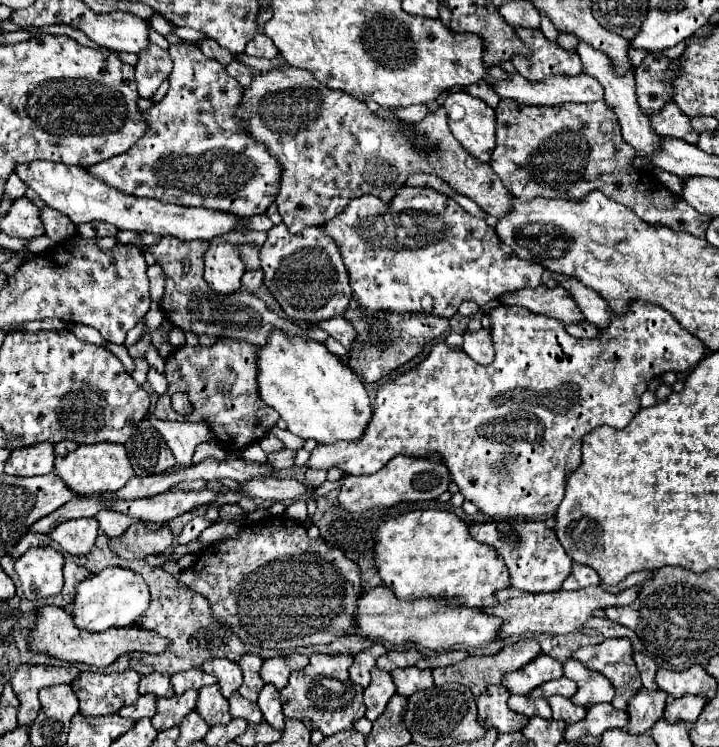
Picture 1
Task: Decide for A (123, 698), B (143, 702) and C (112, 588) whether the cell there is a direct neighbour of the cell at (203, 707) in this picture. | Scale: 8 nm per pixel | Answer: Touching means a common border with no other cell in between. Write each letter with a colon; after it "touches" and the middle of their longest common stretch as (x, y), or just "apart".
A: apart
B: apart
C: apart

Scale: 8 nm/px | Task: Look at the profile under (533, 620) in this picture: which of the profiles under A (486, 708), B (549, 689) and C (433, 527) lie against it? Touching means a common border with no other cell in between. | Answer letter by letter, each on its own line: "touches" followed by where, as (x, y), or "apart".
A: apart
B: apart
C: touches (495, 596)

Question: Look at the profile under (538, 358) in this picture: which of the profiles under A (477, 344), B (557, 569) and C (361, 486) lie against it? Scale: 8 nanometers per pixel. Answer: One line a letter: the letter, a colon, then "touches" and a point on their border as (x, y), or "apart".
A: touches (475, 361)
B: touches (513, 517)
C: touches (407, 454)

